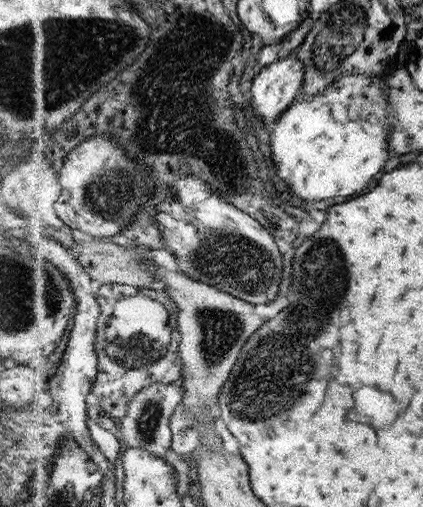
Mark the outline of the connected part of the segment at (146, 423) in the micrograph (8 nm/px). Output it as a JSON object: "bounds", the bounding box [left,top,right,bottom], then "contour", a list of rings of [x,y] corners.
{"bounds":[118,382,186,459],"contour":[[[176,382],[152,384],[134,396],[132,402],[129,403],[128,416],[121,420],[118,429],[127,450],[145,449],[151,451],[155,456],[165,459],[166,454],[173,449],[174,432],[171,425],[174,413],[178,410],[178,406],[183,404],[184,397],[186,397],[184,386],[176,384]]]}

